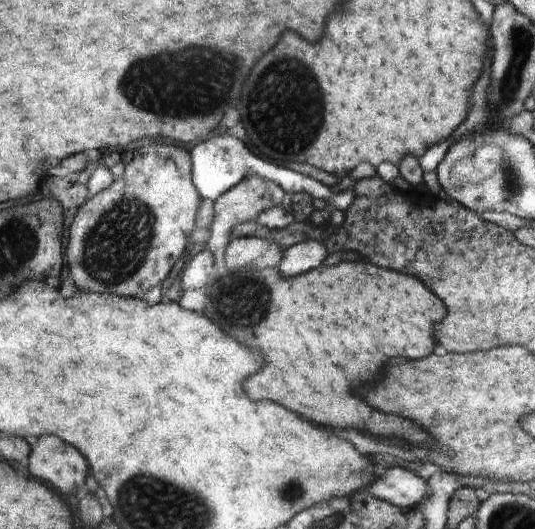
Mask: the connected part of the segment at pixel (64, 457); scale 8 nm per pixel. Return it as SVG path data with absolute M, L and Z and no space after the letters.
M44 435L32 453L32 473L72 495L86 483L90 463L74 445L56 435Z

